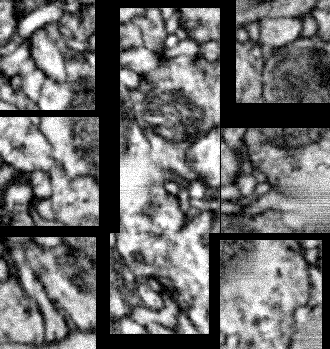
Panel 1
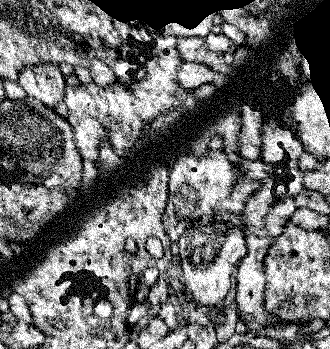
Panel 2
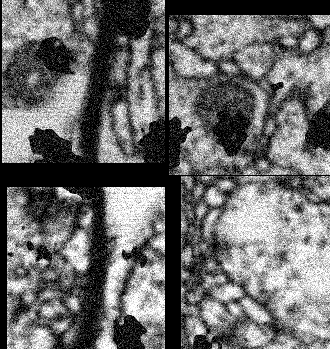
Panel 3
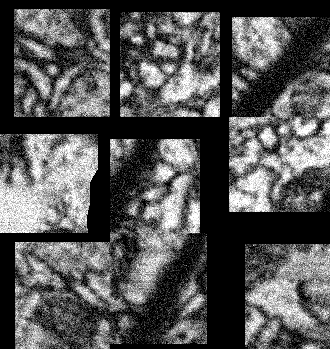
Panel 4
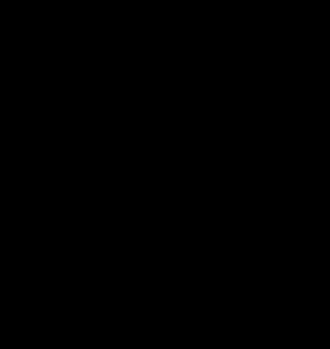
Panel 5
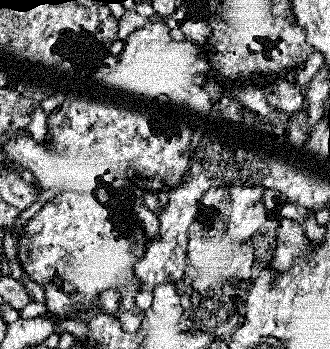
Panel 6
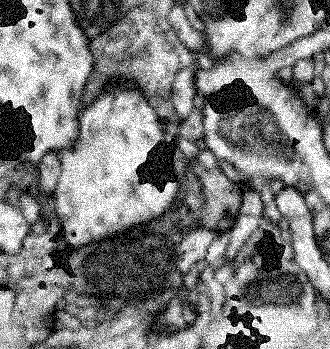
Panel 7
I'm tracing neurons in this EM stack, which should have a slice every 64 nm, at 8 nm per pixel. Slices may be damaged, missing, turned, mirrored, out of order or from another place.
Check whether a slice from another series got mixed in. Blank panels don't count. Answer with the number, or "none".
7

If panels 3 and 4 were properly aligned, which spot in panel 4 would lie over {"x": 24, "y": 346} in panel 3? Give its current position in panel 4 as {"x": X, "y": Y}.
{"x": 134, "y": 85}

